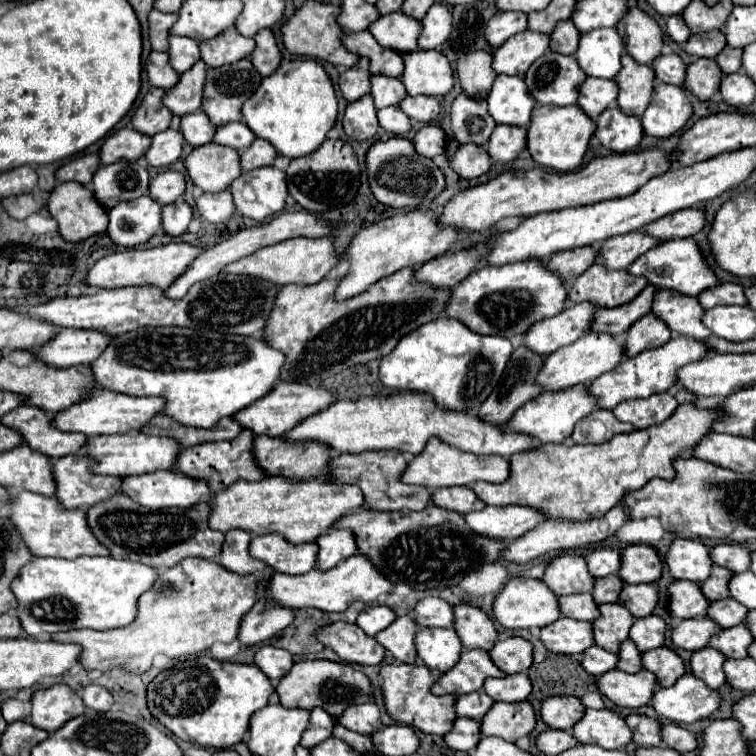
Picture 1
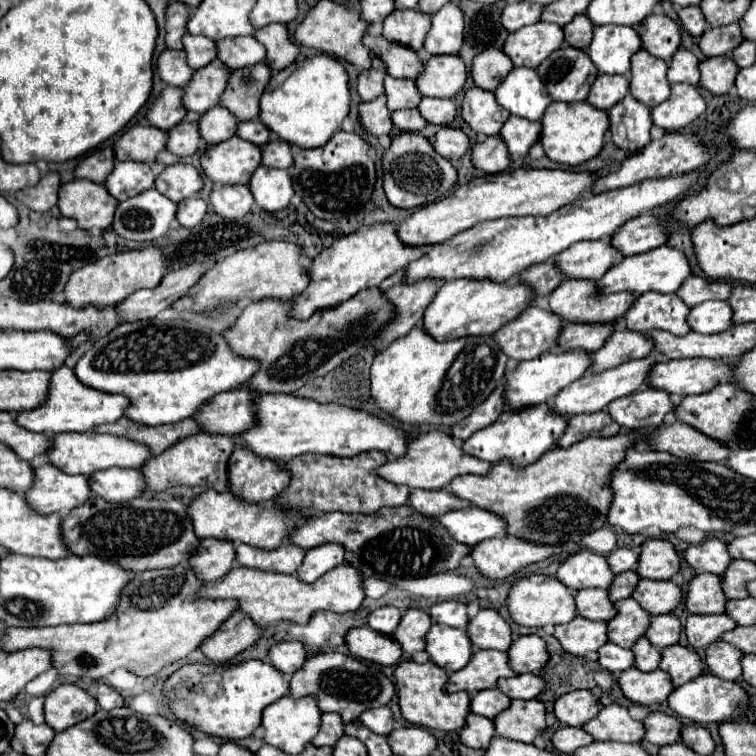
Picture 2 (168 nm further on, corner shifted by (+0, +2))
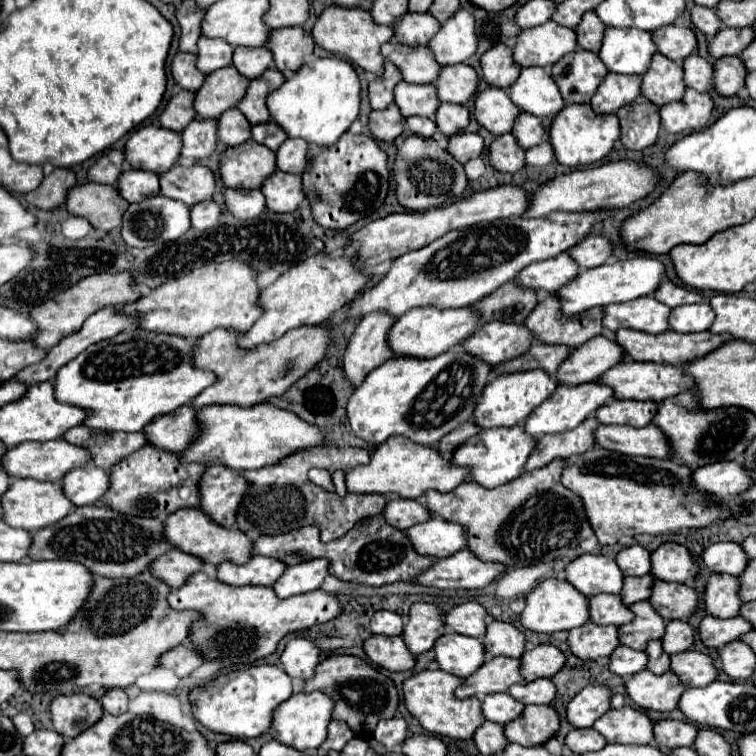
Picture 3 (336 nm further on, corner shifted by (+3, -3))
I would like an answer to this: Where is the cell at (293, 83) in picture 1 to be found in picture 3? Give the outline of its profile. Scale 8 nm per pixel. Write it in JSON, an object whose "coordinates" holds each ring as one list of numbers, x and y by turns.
{"coordinates":[[314,58,308,64,302,64,300,70,296,70,286,82,268,94,266,106,270,110,270,118,290,136,290,138,302,138,306,142,314,142,320,146,332,146,346,130,348,126,356,120,358,110,360,110,360,80,356,70,340,58]]}

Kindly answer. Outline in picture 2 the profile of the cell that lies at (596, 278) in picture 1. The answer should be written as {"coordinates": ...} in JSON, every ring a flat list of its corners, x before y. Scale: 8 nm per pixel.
{"coordinates":[[565,279,549,295,549,309,569,323,615,323,631,307,631,301,635,301,631,293,613,293,611,297,599,297,599,293,595,293,595,281]]}

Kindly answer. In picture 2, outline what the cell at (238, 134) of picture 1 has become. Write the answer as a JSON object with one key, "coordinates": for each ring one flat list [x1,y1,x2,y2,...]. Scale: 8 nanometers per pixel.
{"coordinates":[[245,121,239,123,237,135,245,141,251,141,255,145,265,145,271,141,271,129,267,129,261,121]]}

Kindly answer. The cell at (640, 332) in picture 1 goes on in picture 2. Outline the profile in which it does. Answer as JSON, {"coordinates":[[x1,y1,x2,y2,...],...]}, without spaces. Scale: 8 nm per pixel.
{"coordinates":[[615,329,605,345,591,353,591,371,599,373,621,365,623,361,643,359,651,355,651,339,645,333,631,333,629,329]]}

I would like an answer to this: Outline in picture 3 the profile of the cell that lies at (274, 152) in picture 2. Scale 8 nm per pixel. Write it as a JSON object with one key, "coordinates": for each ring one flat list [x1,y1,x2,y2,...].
{"coordinates":[[288,138,278,150,276,150,276,168,282,172,290,172,300,176,306,168,306,150,308,144,300,138]]}

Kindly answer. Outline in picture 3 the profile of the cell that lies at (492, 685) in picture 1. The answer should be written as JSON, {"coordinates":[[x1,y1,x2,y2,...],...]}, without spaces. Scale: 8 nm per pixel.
{"coordinates":[[534,680,530,684,516,684,508,690,512,698,522,704,550,704,554,700,556,688,550,680]]}

